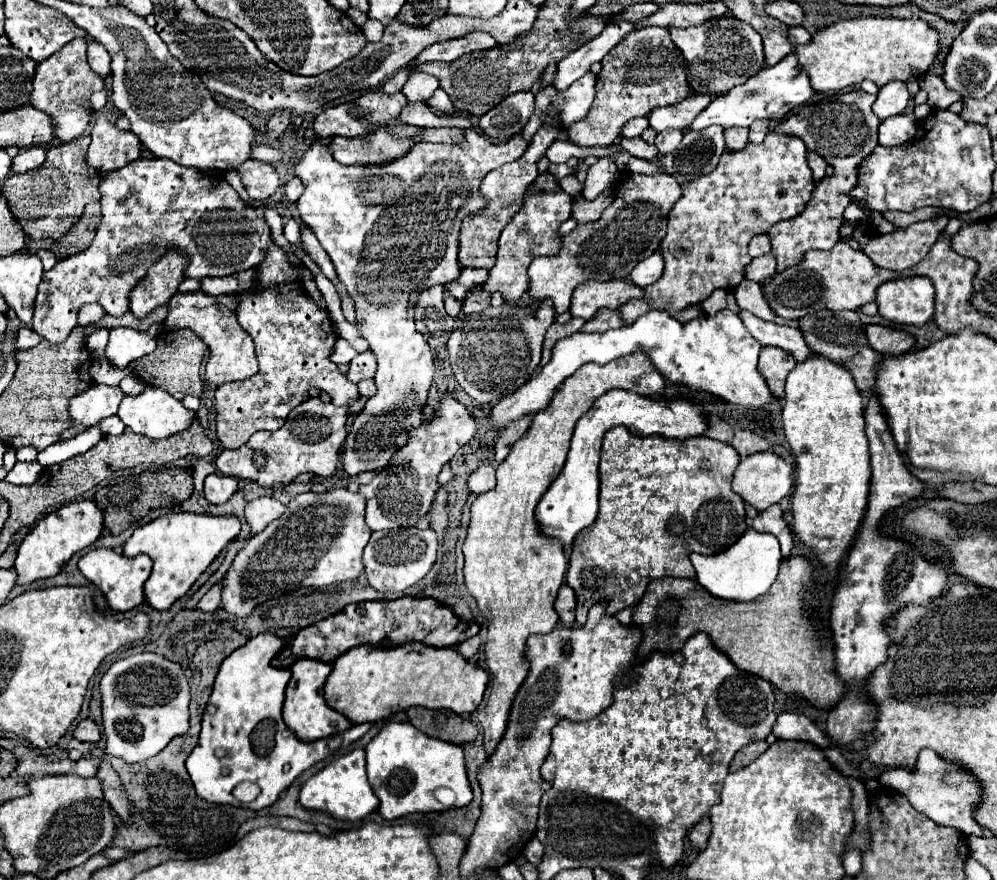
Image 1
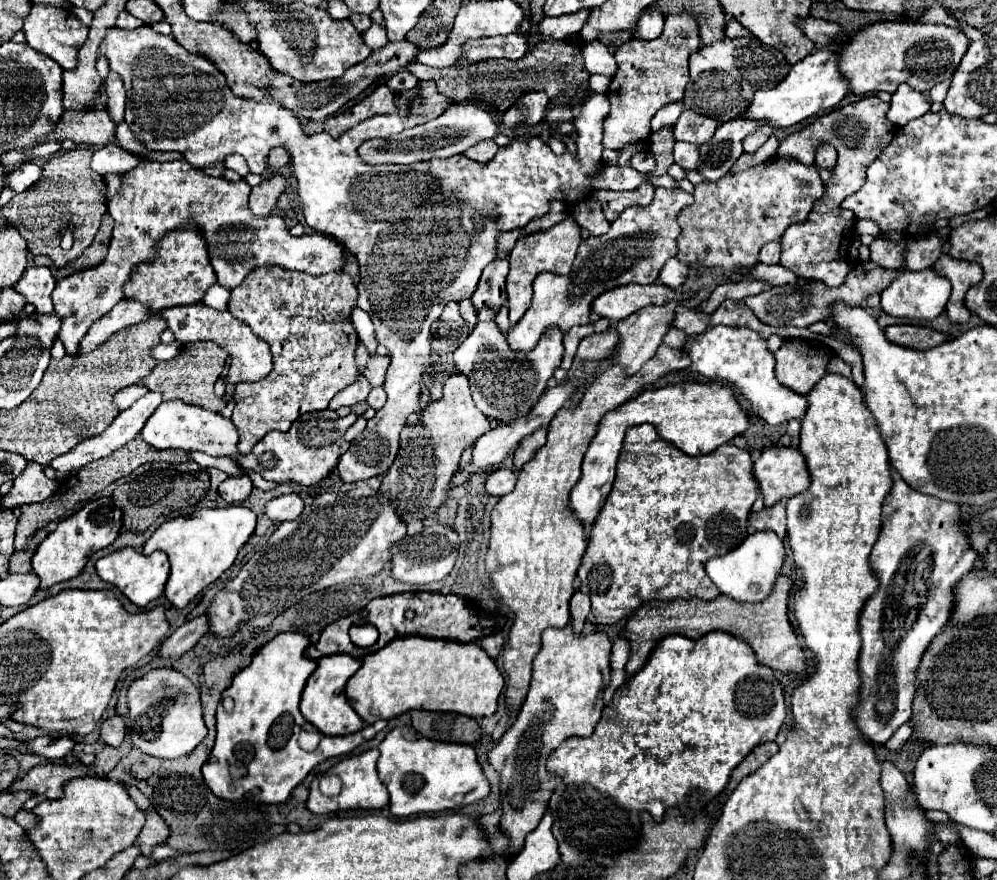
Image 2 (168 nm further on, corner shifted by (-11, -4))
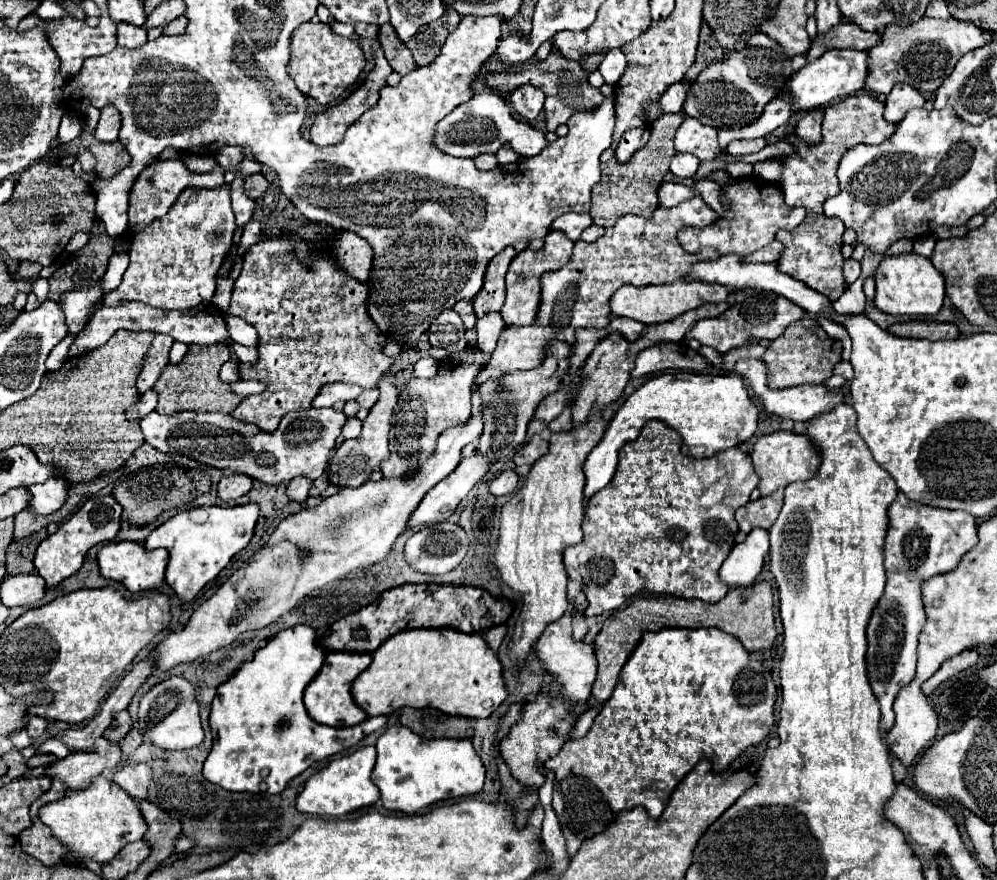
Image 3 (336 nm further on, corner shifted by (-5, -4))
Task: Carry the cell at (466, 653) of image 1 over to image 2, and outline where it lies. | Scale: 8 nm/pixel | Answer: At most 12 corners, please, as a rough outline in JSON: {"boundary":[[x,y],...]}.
{"boundary":[[490,634],[480,640],[480,646],[488,656],[500,654],[504,636]]}

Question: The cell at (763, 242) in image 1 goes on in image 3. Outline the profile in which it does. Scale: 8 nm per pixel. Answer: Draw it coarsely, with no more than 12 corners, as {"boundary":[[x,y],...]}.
{"boundary":[[774,240],[770,246],[748,254],[750,262],[776,262],[782,244]]}

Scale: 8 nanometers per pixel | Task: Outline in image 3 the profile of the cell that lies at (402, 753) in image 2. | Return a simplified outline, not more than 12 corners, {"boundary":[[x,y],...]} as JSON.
{"boundary":[[378,738],[386,810],[416,814],[482,792],[472,740]]}

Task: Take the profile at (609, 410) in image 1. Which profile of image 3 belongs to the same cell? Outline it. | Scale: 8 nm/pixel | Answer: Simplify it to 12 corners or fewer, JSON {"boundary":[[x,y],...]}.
{"boundary":[[663,374],[640,386],[586,456],[586,500],[646,420],[708,458],[756,432],[736,374]]}

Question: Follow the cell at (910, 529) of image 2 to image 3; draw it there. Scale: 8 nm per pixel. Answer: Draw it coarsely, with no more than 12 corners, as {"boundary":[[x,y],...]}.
{"boundary":[[898,492],[886,588],[872,610],[868,680],[880,730],[914,680],[922,584],[978,542],[976,520]]}

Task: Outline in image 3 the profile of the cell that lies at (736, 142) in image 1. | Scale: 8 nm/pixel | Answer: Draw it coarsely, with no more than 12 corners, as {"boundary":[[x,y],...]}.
{"boundary":[[764,138],[734,140],[728,154],[742,156],[758,152],[766,146]]}

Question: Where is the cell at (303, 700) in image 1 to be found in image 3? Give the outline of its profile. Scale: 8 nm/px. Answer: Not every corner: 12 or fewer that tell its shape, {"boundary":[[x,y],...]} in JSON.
{"boundary":[[328,652],[304,690],[308,716],[350,728],[366,720],[350,686],[370,654]]}

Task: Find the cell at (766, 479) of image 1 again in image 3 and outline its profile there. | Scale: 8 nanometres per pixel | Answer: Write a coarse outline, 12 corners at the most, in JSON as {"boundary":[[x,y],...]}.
{"boundary":[[804,434],[758,436],[758,490],[770,496],[818,472],[820,454]]}

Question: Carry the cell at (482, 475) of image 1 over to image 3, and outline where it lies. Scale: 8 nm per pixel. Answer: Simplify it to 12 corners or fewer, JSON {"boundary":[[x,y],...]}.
{"boundary":[[514,470],[502,472],[490,482],[494,496],[512,494],[518,488]]}

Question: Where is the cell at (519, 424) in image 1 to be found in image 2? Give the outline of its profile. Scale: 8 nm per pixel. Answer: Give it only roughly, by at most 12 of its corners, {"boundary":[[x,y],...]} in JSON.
{"boundary":[[546,430],[526,436],[514,452],[514,468],[532,460],[544,444]]}

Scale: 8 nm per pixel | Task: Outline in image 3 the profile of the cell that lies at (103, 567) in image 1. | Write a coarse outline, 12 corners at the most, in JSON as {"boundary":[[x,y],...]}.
{"boundary":[[110,542],[98,552],[100,574],[132,594],[164,582],[166,548]]}

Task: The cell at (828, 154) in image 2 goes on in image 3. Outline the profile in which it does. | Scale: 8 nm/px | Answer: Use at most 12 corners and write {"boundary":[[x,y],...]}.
{"boundary":[[822,108],[810,110],[796,126],[796,136],[820,144]]}

